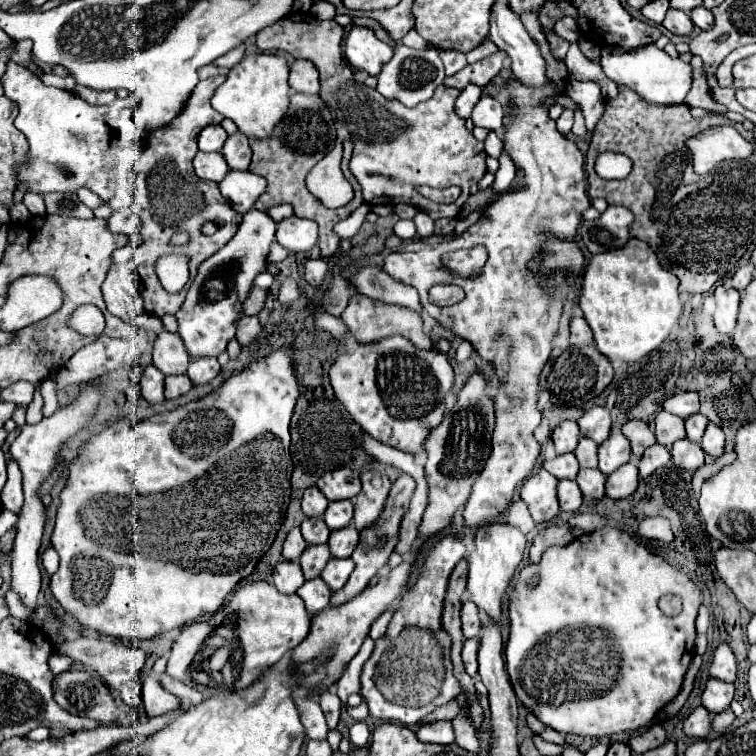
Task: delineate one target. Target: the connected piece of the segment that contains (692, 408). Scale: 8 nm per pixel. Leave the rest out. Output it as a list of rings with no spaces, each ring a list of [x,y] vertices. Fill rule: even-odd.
[[[686,391],[686,393],[676,393],[672,397],[668,397],[664,401],[664,411],[670,411],[674,415],[680,415],[682,419],[698,413],[700,409],[700,401],[698,401],[698,393],[696,391]]]

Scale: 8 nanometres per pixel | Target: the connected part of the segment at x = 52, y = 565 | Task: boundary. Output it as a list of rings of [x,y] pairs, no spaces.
[[[52,547],[44,549],[44,553],[42,553],[42,567],[44,567],[44,571],[48,575],[52,575],[58,569],[58,553]]]

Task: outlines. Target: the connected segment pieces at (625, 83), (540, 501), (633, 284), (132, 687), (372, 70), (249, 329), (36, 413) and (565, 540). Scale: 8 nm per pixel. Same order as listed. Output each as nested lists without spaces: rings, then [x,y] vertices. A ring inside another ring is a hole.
[[[656,45],[640,47],[638,51],[622,51],[618,47],[610,47],[612,51],[602,49],[600,65],[608,79],[612,79],[620,87],[630,87],[642,99],[650,99],[650,103],[660,105],[680,105],[684,103],[686,93],[692,87],[692,67],[690,63],[684,63],[682,59],[670,59],[664,51],[660,51]]]
[[[540,469],[536,475],[532,475],[520,489],[522,501],[528,505],[528,511],[534,519],[534,523],[550,521],[560,513],[558,499],[556,499],[556,483],[554,475]]]
[[[634,237],[620,249],[592,255],[582,275],[578,305],[594,331],[598,351],[608,359],[622,361],[640,361],[654,351],[682,313],[676,275],[662,269],[648,243]]]
[[[72,639],[68,643],[56,645],[56,653],[70,657],[74,663],[82,663],[86,667],[92,667],[100,673],[100,677],[112,687],[116,689],[122,699],[130,705],[130,707],[138,707],[142,705],[142,681],[140,681],[140,671],[144,667],[144,653],[140,649],[132,649],[132,647],[118,647],[112,643],[104,643],[98,639]]]
[[[354,25],[344,41],[344,55],[350,67],[376,77],[382,65],[392,59],[394,49],[388,43],[376,39],[370,29]]]
[[[240,317],[236,321],[236,339],[240,341],[240,345],[250,343],[258,333],[260,333],[258,317]]]
[[[40,383],[36,385],[36,393],[34,393],[34,401],[28,405],[28,411],[26,411],[26,423],[32,425],[32,423],[38,423],[44,413],[42,413],[42,405],[44,405],[44,399],[40,395]]]
[[[562,523],[562,525],[550,525],[546,529],[542,529],[540,533],[536,533],[534,541],[532,541],[532,547],[530,547],[530,561],[532,563],[538,563],[542,553],[552,547],[552,545],[568,545],[574,541],[574,535],[572,535],[572,527],[568,523]]]

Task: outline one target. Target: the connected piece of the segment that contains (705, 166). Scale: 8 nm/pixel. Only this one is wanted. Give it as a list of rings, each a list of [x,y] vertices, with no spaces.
[[[710,127],[688,141],[692,153],[694,171],[706,175],[722,159],[744,159],[752,153],[754,145],[744,141],[744,137],[734,127]]]

